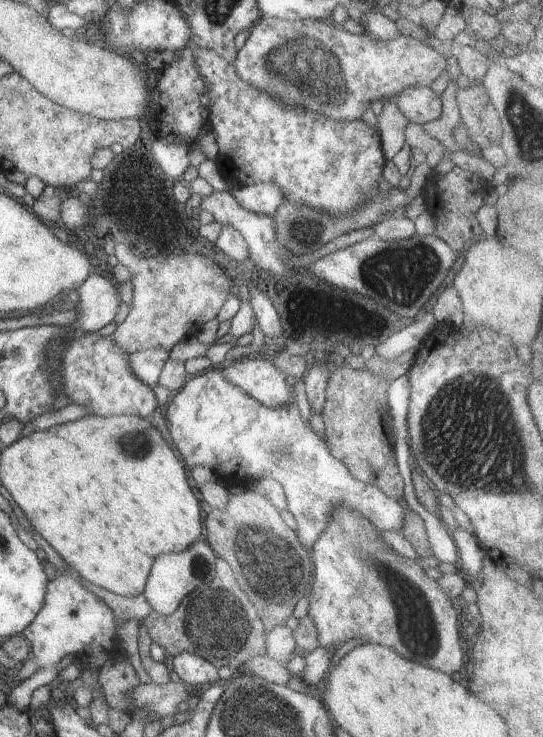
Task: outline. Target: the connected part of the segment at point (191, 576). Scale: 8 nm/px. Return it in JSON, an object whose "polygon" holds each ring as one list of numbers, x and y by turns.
{"polygon":[[204,538,198,539,190,548,182,552,158,555,150,569,143,595,148,599,153,610,161,615,171,615,179,608,187,594,214,580,217,558,214,549]]}

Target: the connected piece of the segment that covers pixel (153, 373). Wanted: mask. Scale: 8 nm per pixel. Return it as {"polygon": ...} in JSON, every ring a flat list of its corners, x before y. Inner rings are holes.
{"polygon":[[163,348,138,351,128,356,132,372,144,384,154,388,159,384,162,367,169,359,169,352]]}

